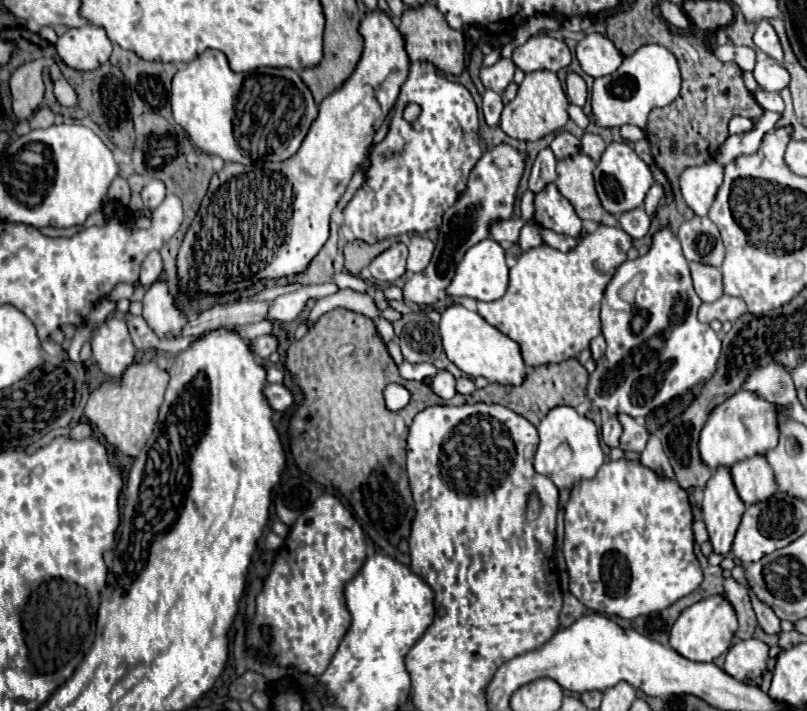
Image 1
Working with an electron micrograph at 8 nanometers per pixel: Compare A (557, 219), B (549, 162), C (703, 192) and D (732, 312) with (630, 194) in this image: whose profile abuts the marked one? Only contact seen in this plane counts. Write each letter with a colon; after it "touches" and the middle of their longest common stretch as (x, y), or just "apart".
A: apart
B: apart
C: apart
D: apart

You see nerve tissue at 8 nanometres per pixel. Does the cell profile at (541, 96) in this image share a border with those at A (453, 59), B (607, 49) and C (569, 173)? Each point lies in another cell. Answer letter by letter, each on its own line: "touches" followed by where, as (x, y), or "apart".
A: apart
B: apart
C: apart

